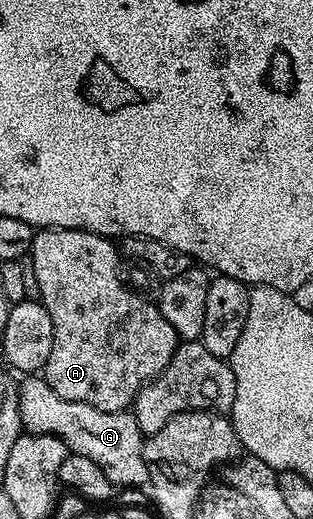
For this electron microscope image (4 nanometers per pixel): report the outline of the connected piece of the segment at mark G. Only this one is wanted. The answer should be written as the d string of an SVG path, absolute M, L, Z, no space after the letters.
M31 375L24 385L18 386L19 424L29 433L51 433L66 443L68 450L93 459L110 479L112 486L143 485L149 482L149 471L143 454L145 435L137 427L134 412L97 411L89 403L77 403L73 399L61 399L49 387L42 376Z

